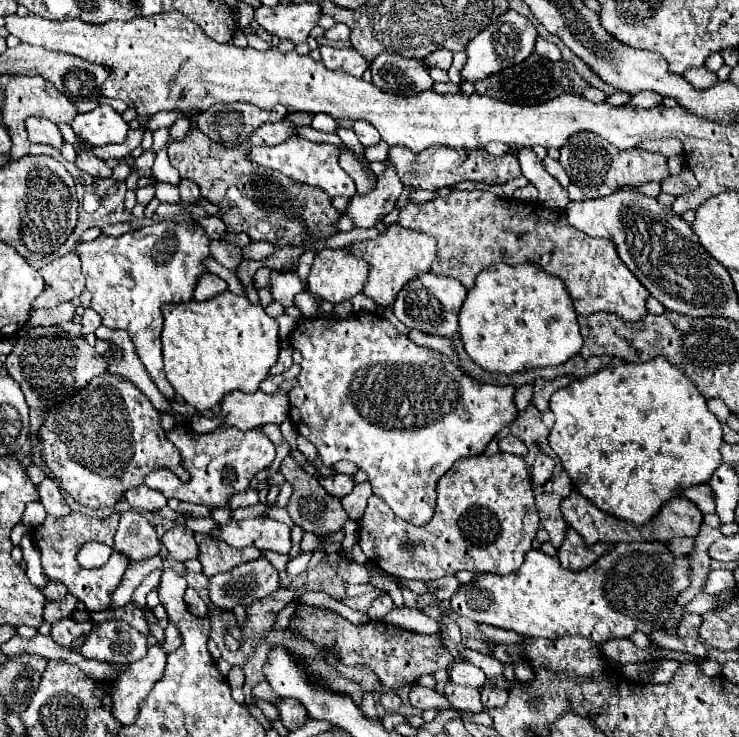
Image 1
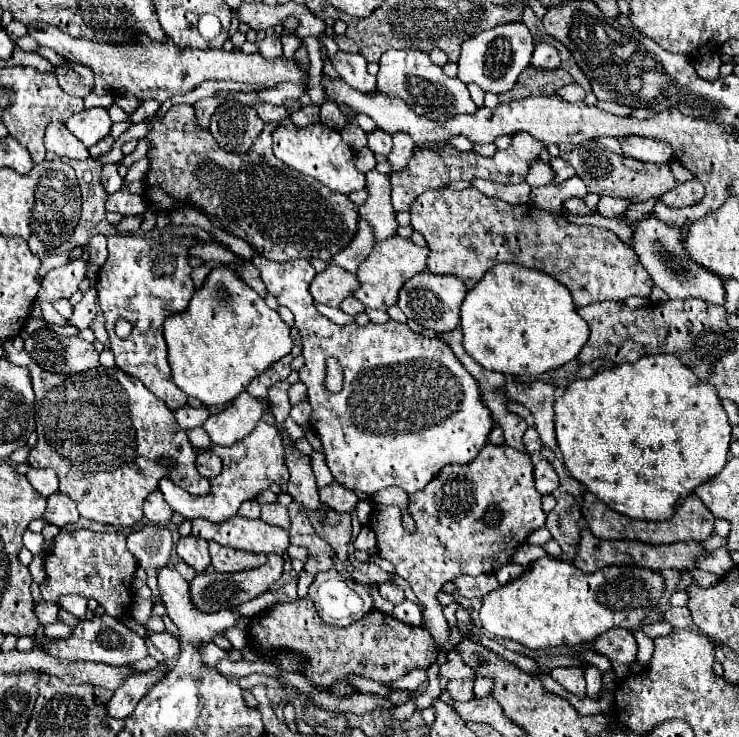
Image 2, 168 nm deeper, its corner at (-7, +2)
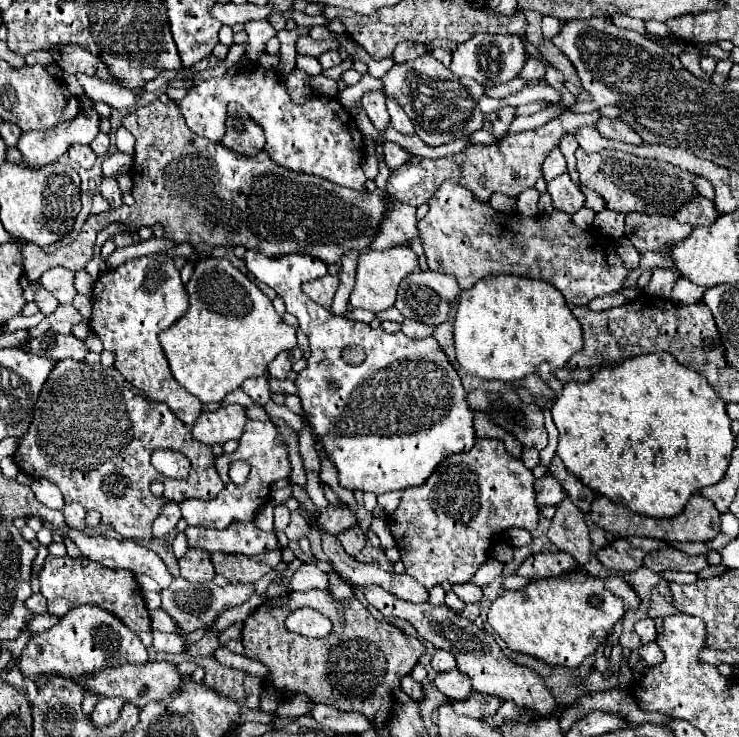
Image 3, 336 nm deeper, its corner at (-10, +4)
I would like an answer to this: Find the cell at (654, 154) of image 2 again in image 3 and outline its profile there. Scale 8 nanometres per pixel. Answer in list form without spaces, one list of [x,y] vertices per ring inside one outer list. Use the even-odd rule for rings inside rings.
[[[603,117],[599,123],[597,123],[597,129],[599,133],[603,133],[605,137],[609,139],[615,139],[615,141],[623,141],[623,143],[643,143],[641,135],[629,127],[629,123],[621,121],[621,119],[609,119],[609,117]]]

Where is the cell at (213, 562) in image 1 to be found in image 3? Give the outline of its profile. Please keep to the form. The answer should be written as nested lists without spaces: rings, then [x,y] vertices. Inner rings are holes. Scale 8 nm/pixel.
[[[281,549],[261,553],[257,557],[243,557],[243,555],[225,555],[213,553],[211,555],[215,573],[221,573],[231,583],[257,583],[263,575],[267,575],[275,565],[281,563]]]

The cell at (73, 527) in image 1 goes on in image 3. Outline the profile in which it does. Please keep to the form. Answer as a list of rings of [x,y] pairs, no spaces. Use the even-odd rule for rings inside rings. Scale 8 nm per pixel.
[[[69,555],[65,557],[47,557],[43,571],[39,573],[41,579],[41,593],[47,599],[47,607],[51,615],[63,617],[67,611],[91,603],[97,607],[103,607],[111,613],[115,613],[131,631],[141,633],[149,631],[149,611],[145,607],[139,583],[135,581],[133,573],[127,573],[123,569],[107,569],[99,565],[97,561],[91,561],[87,557],[73,559]]]

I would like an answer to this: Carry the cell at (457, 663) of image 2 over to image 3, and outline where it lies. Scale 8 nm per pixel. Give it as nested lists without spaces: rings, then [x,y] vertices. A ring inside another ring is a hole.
[[[437,651],[431,659],[431,667],[435,671],[451,671],[455,669],[455,659],[453,659],[453,653],[447,653],[447,651]]]

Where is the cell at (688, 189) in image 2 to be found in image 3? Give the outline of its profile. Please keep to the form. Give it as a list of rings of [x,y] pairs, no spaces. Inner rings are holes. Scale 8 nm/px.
[[[695,195],[691,201],[687,201],[687,205],[683,205],[683,209],[679,209],[679,213],[675,213],[675,219],[679,223],[689,223],[689,225],[711,225],[717,219],[717,211],[711,199],[703,197],[703,195]]]

